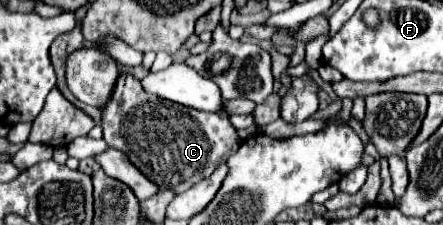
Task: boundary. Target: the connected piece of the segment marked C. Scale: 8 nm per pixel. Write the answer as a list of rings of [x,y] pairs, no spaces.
[[[127,71],[119,73],[109,101],[101,105],[101,125],[109,147],[123,151],[159,189],[175,189],[177,193],[209,177],[241,145],[241,137],[227,115],[199,113],[197,109],[155,97]]]

